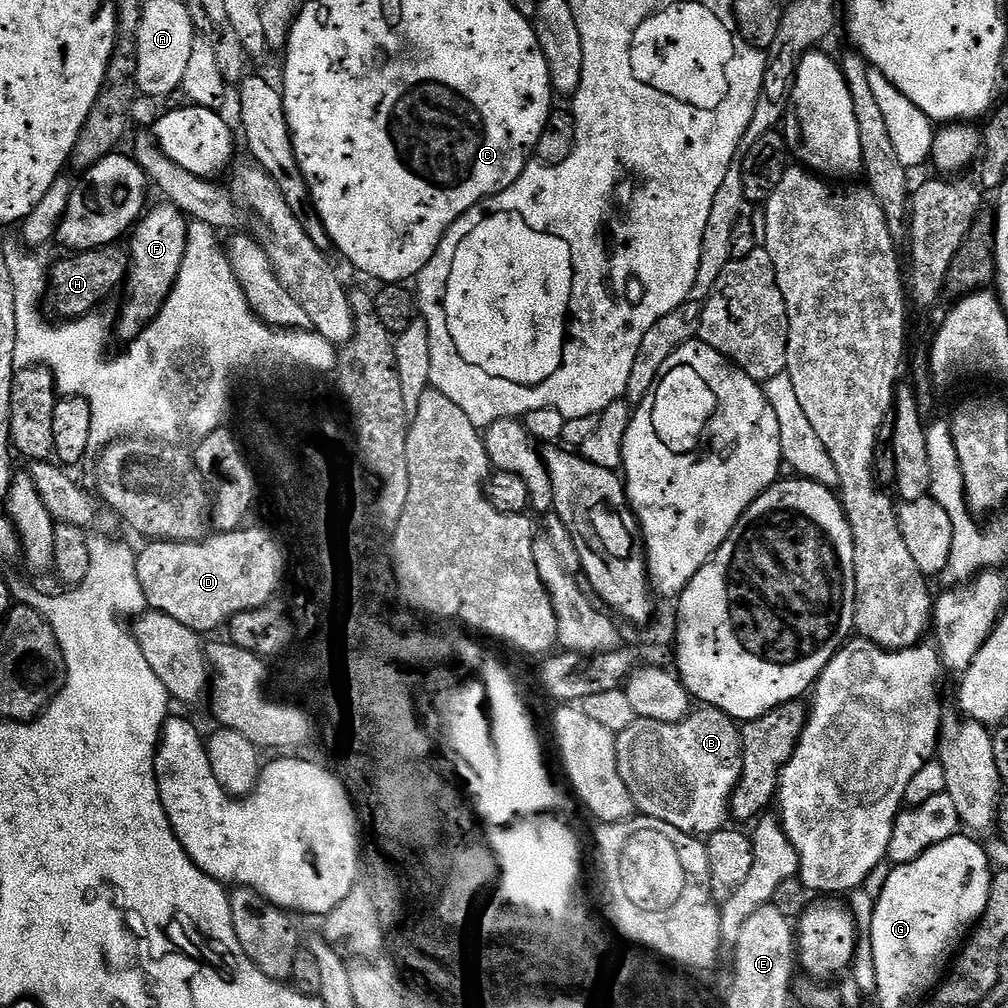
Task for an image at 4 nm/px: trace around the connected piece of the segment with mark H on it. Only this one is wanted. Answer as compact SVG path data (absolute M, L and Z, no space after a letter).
M119 243L109 244L102 248L93 248L90 252L73 255L73 260L60 260L51 266L47 277L47 299L52 299L52 308L61 312L61 317L68 318L73 314L88 314L95 304L100 304L116 287L125 283L130 267L130 252L127 247L120 248Z

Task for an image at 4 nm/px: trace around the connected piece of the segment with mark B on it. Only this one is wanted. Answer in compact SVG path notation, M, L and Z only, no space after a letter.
M707 706L697 707L685 720L679 720L676 724L670 722L654 722L653 720L641 720L637 718L624 732L616 737L616 757L618 758L618 768L622 774L622 780L630 790L635 807L645 816L652 816L655 820L661 820L683 832L697 838L707 838L719 828L725 827L730 820L729 804L735 788L739 785L739 778L743 770L743 746L741 744L741 729L737 721L726 715L722 710L709 708Z

